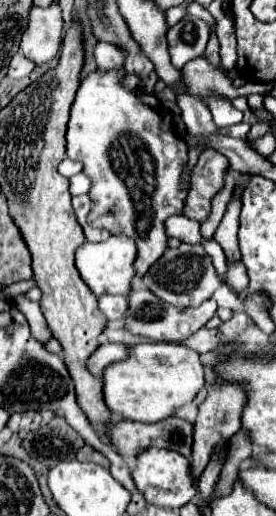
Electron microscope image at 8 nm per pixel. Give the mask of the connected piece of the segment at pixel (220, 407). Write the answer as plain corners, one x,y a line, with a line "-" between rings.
208,378
206,388
208,388
208,396
198,406
198,418
194,422
194,446
192,446
192,462
190,462
194,482
198,482
200,474
210,464
212,456
218,456
222,462
226,462
230,440
240,430
240,412
244,406
244,392
240,386
218,384
216,380

